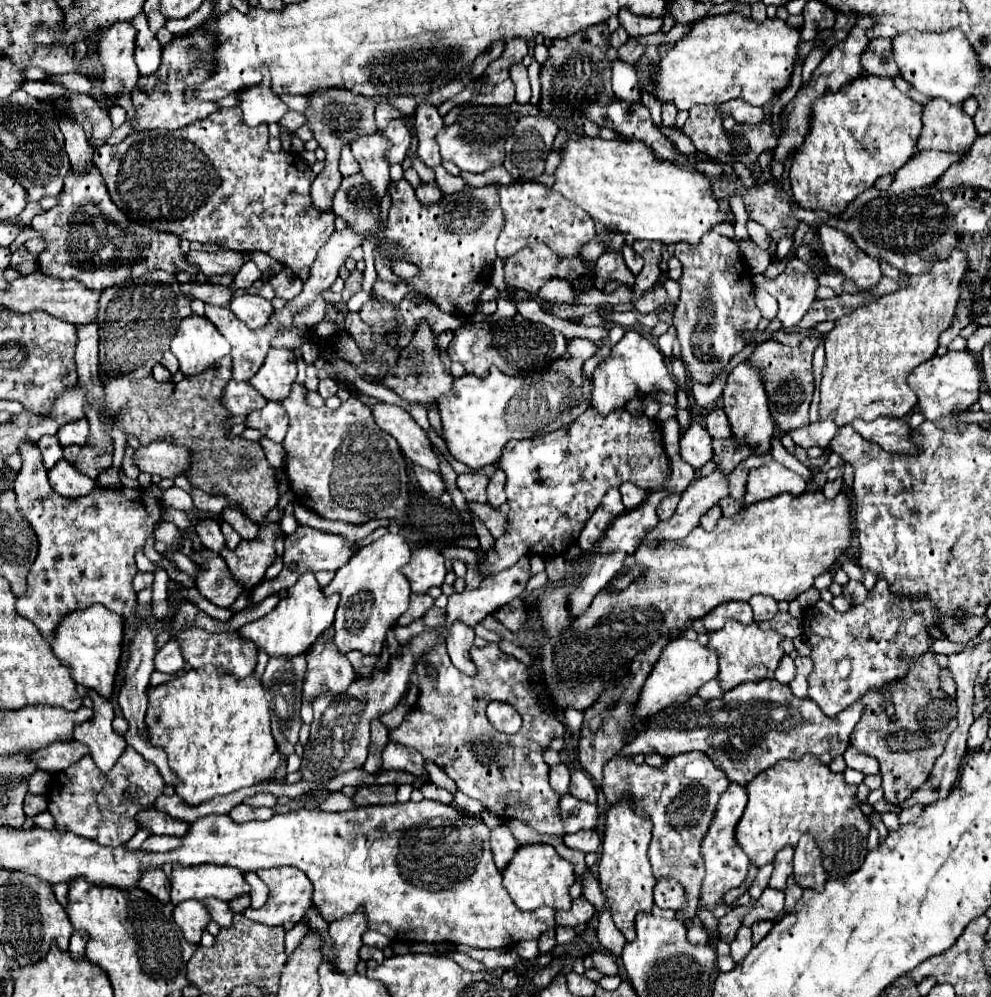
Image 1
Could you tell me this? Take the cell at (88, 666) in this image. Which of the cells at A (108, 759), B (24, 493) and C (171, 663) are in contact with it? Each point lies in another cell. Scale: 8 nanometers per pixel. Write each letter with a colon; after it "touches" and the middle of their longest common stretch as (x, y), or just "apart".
A: touches (99, 693)
B: touches (84, 608)
C: apart

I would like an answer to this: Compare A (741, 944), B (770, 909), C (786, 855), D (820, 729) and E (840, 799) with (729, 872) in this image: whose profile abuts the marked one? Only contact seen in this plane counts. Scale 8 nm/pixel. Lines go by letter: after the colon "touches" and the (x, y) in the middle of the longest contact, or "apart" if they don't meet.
A: apart
B: apart
C: apart
D: touches (738, 783)
E: touches (736, 826)

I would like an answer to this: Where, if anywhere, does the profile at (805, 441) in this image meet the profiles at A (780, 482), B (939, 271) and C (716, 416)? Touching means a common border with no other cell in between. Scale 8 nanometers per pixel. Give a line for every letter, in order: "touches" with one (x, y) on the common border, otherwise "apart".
A: apart
B: touches (832, 419)
C: apart

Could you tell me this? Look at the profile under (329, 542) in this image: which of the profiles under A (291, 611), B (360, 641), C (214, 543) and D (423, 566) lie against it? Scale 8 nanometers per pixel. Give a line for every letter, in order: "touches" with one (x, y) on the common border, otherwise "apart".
A: touches (307, 572)
B: touches (346, 562)
C: apart
D: apart

